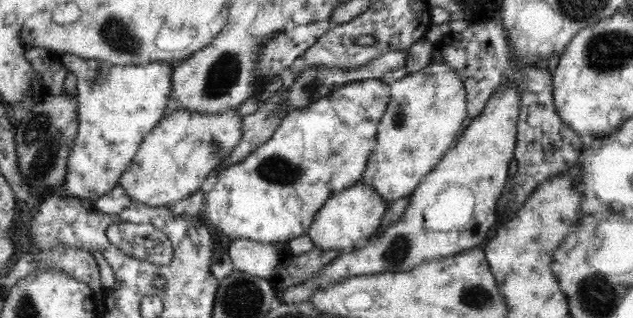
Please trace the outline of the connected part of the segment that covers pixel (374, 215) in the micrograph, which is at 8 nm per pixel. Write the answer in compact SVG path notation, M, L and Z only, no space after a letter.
M357 181L353 186L335 193L325 202L325 206L315 216L307 235L316 248L325 250L352 250L362 243L368 242L378 231L387 213L387 201L373 187Z

